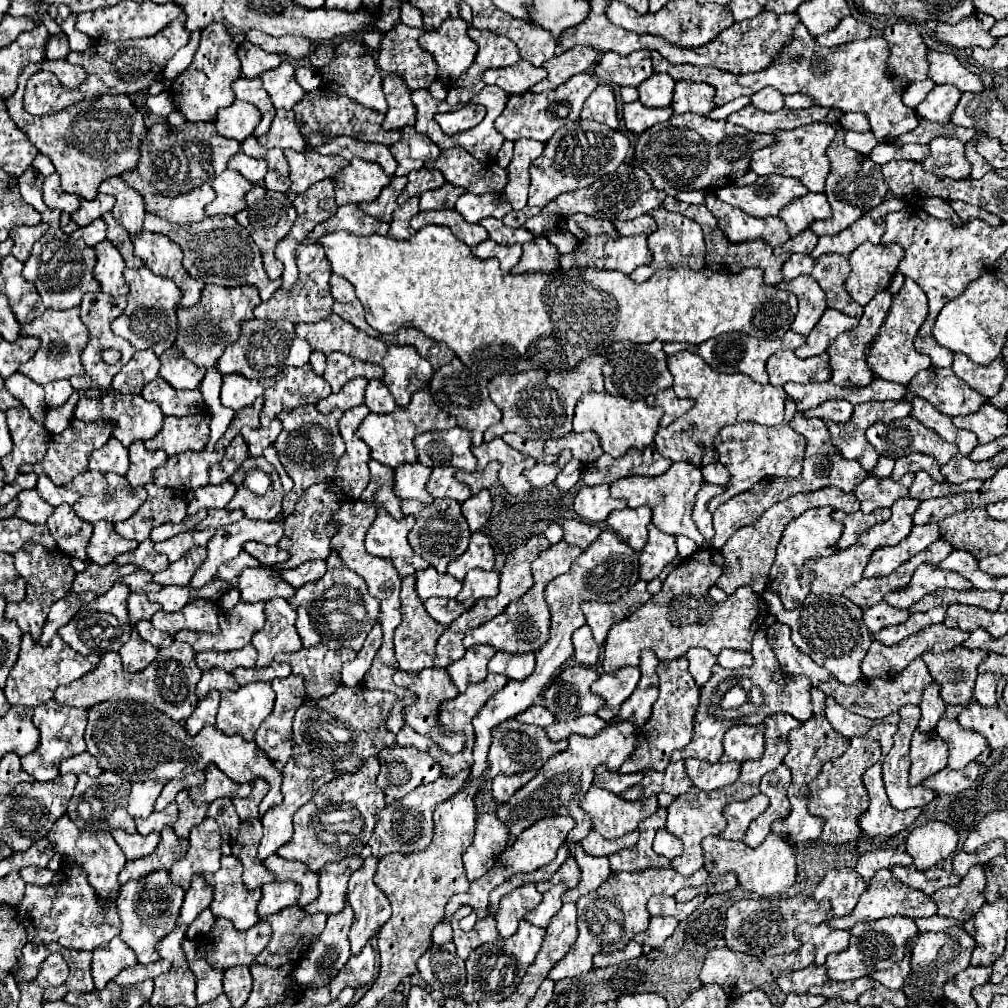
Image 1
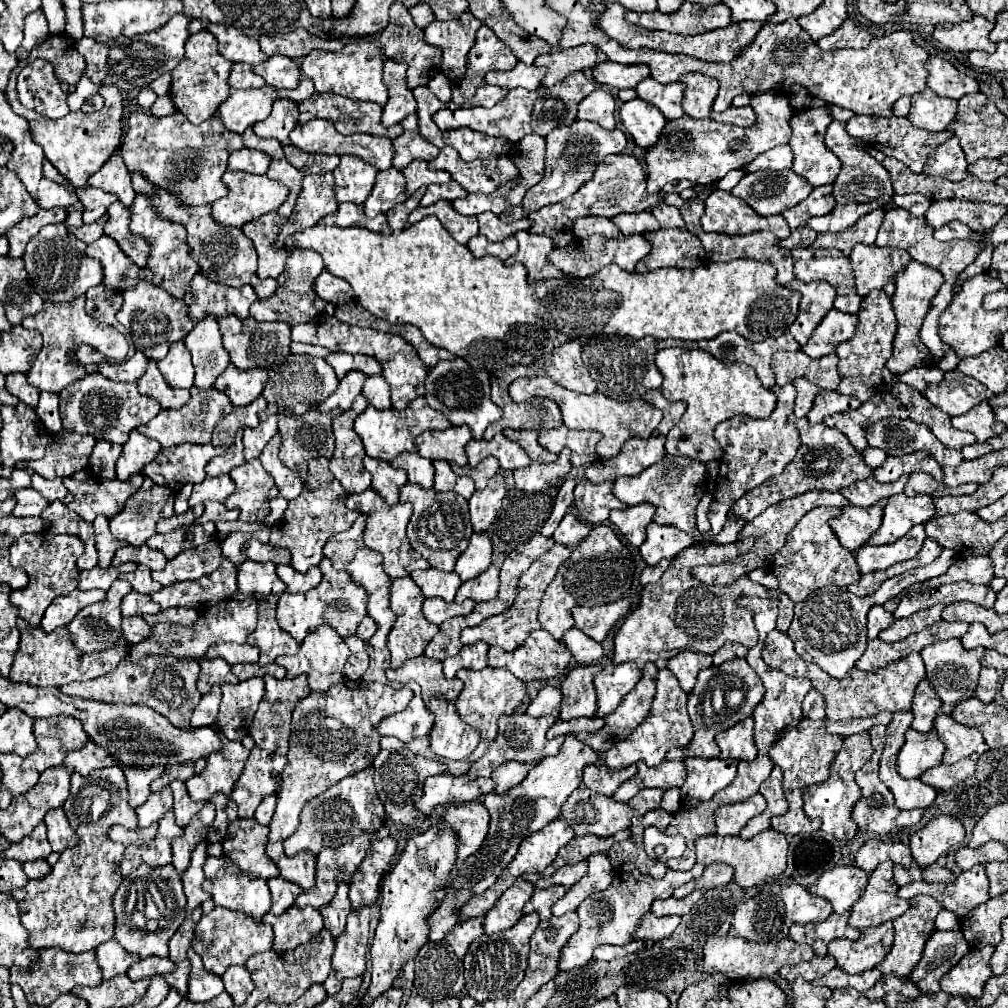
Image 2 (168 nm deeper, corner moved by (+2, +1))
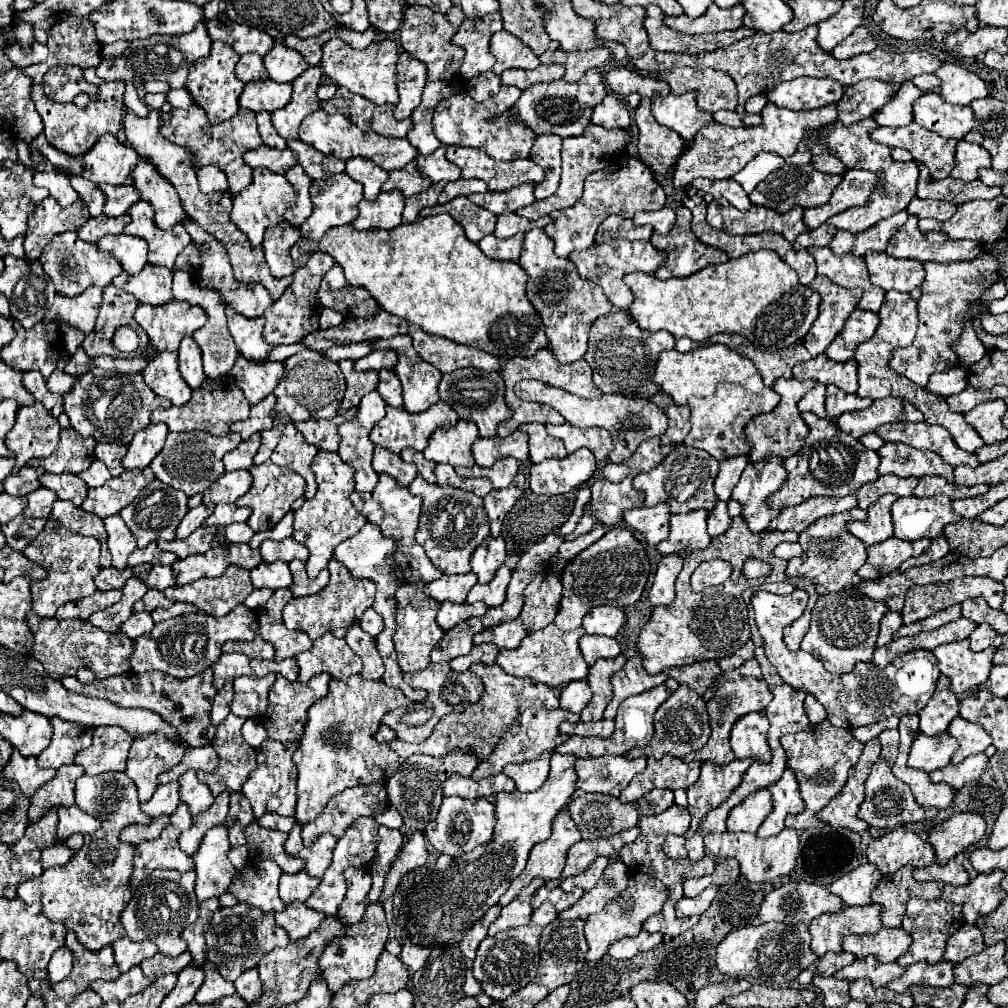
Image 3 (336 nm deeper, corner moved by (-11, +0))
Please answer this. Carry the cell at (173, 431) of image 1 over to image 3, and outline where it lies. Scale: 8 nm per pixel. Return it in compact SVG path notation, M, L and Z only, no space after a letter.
M205 379L201 387L193 391L189 403L171 409L155 409L151 423L165 423L169 431L207 431L215 437L225 437L235 421L247 419L249 409L251 405L245 399L243 391L239 391L239 387L231 387L231 383L227 383L225 379Z

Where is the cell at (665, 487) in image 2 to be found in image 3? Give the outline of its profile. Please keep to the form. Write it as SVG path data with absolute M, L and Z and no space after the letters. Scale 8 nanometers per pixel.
M677 445L659 467L647 473L639 473L633 479L633 487L645 495L647 507L657 503L669 503L671 513L675 515L697 511L697 509L711 511L717 503L717 495L713 491L713 481L717 477L717 471L719 471L719 461L711 457L707 451Z

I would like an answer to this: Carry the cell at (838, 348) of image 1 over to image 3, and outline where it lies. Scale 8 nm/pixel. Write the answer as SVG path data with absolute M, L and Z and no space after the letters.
M887 291L885 301L883 301L883 305L879 309L879 317L881 317L881 323L879 323L875 335L855 349L855 361L859 365L859 389L857 389L857 395L859 397L869 397L869 399L885 399L889 395L891 397L903 397L909 403L913 403L925 415L927 423L935 423L935 425L945 427L951 433L953 441L963 451L975 453L977 449L981 449L985 443L979 437L979 433L971 425L965 423L961 413L955 413L955 411L949 409L945 397L935 395L929 389L919 387L917 383L911 383L911 379L895 373L889 367L889 353L893 353L895 349L901 349L901 347L909 347L913 343L915 329L917 329L917 303L909 297L909 293Z

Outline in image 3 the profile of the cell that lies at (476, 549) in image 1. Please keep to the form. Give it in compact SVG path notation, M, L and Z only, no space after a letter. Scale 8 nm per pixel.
M487 537L471 555L471 569L479 577L479 583L487 583L495 577L499 565L503 565L507 557L503 537Z

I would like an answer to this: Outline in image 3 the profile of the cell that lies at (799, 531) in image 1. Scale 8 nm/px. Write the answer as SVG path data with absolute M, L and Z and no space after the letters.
M835 513L835 515L821 517L819 521L811 523L799 535L803 555L789 559L787 571L785 571L787 577L789 579L803 577L803 579L811 581L819 595L827 595L827 593L847 589L847 587L857 587L859 583L863 583L863 579L857 575L857 571L865 563L865 545L857 537L849 535L849 531L847 531L849 521L851 521L849 513Z

